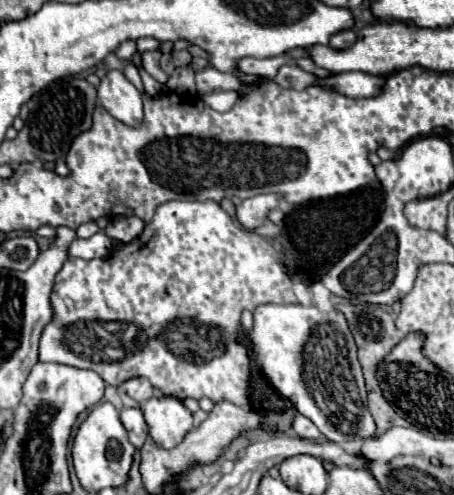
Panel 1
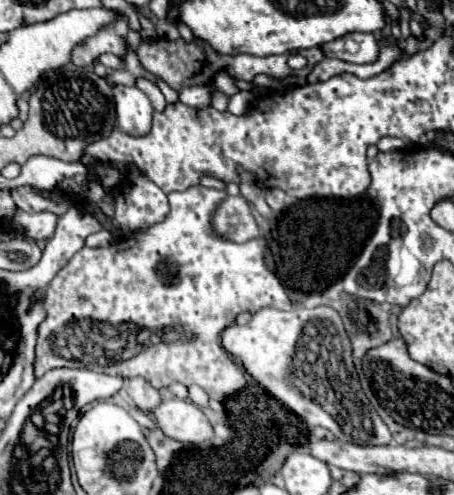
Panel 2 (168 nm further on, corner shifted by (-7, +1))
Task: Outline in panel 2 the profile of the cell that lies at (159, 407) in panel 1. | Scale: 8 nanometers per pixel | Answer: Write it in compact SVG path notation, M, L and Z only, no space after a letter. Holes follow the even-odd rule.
M179 398L163 400L153 410L153 416L159 428L163 430L163 434L179 442L199 444L213 436L213 428L207 416L193 402L179 400Z

